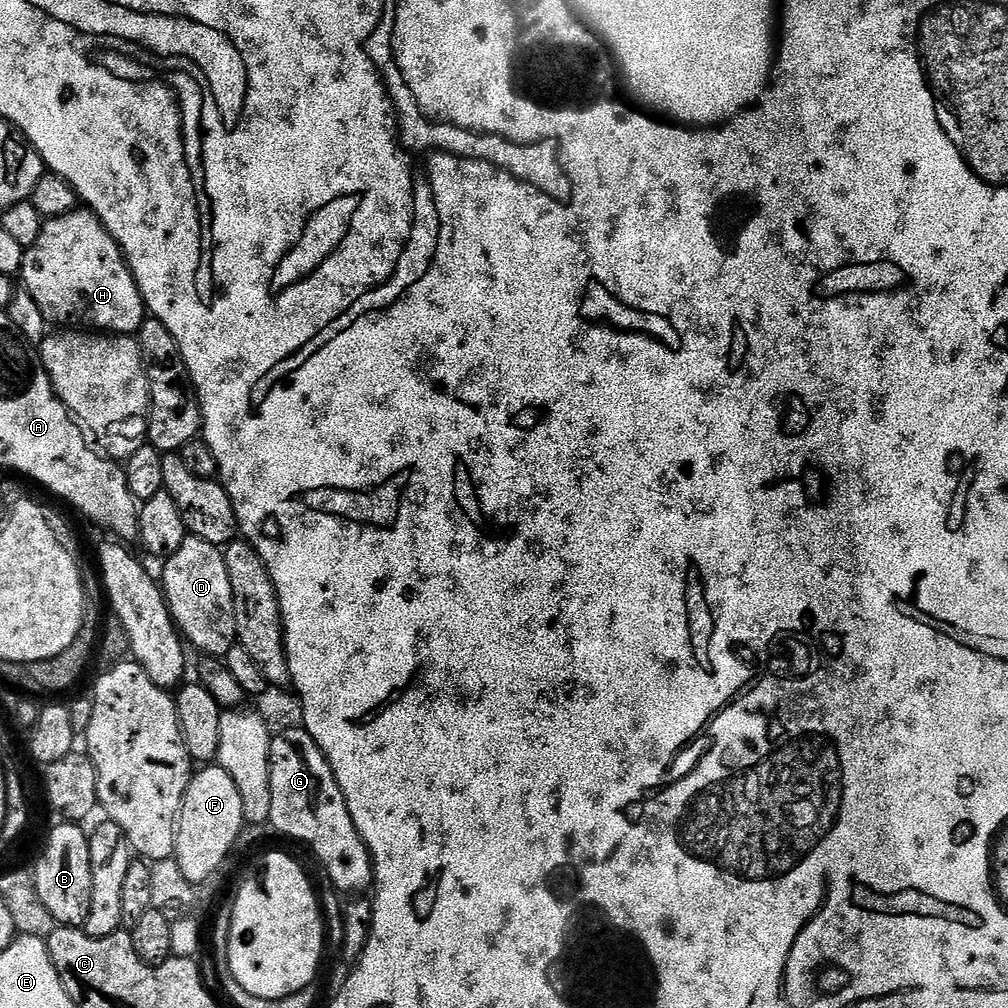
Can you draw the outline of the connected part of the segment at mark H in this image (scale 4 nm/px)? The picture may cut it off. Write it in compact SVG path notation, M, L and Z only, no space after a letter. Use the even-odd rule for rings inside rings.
M91 210L67 212L65 216L45 220L34 246L24 249L23 276L23 287L33 296L34 302L38 302L38 310L42 310L49 325L60 324L56 326L68 330L95 330L100 334L132 336L139 333L145 322L144 299L124 260L124 253Z

